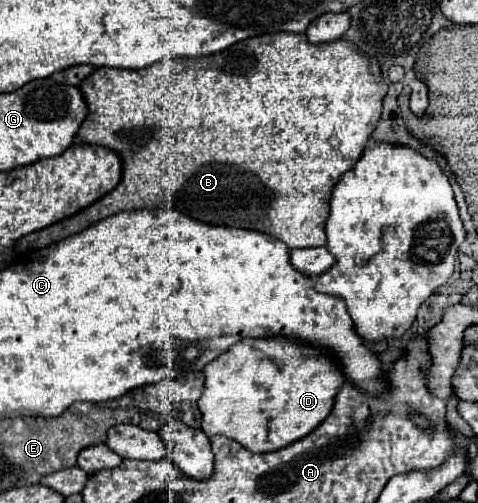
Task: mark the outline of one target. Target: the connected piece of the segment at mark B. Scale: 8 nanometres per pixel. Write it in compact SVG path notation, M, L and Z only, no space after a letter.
M276 32L276 34L264 34L256 38L242 40L222 52L204 56L204 58L164 58L144 70L114 70L114 68L96 68L82 84L80 90L88 104L88 118L82 122L78 130L78 138L88 144L100 144L106 148L112 148L118 152L118 156L124 162L124 174L120 184L88 206L86 210L78 212L72 218L66 218L58 224L52 224L46 230L38 230L34 234L24 236L18 242L18 248L22 252L46 248L54 242L60 242L72 234L82 232L84 228L118 214L120 210L142 210L142 208L168 208L178 210L182 214L190 214L190 218L202 220L206 224L222 224L222 226L236 226L236 228L252 228L264 234L270 234L278 240L282 240L288 248L310 248L310 246L326 246L326 220L330 212L330 192L338 178L348 172L358 158L362 156L366 142L370 134L374 132L380 114L382 114L382 100L388 92L388 84L384 82L380 64L372 60L370 56L364 56L356 46L352 46L348 40L340 38L328 44L310 44L304 34L288 34L288 32Z

